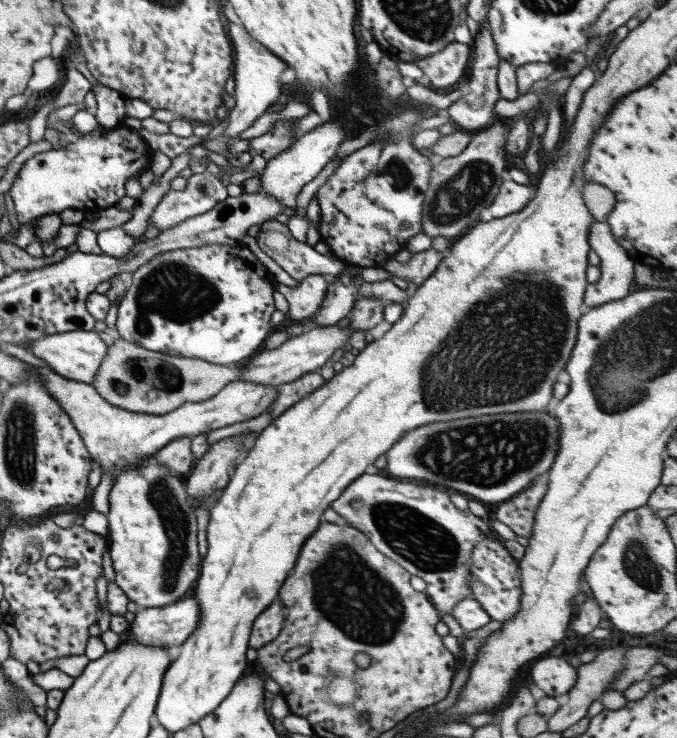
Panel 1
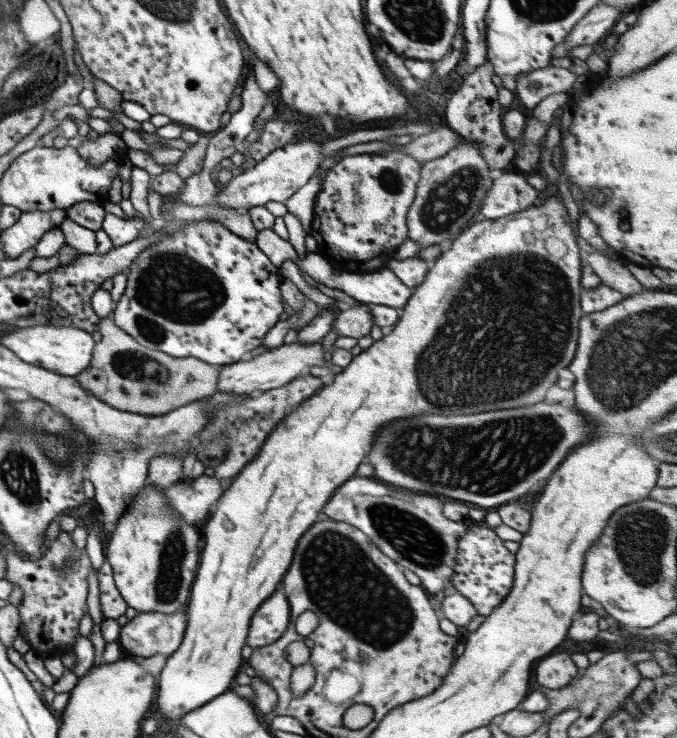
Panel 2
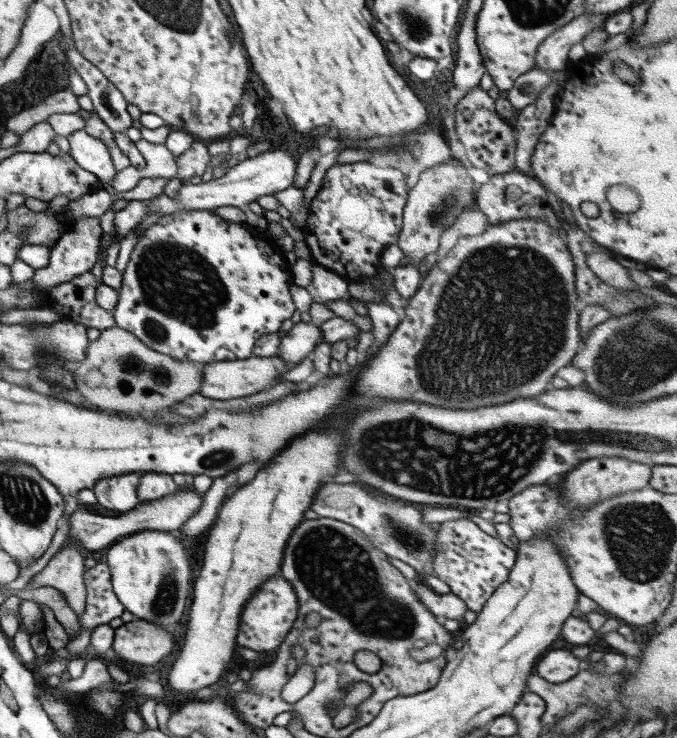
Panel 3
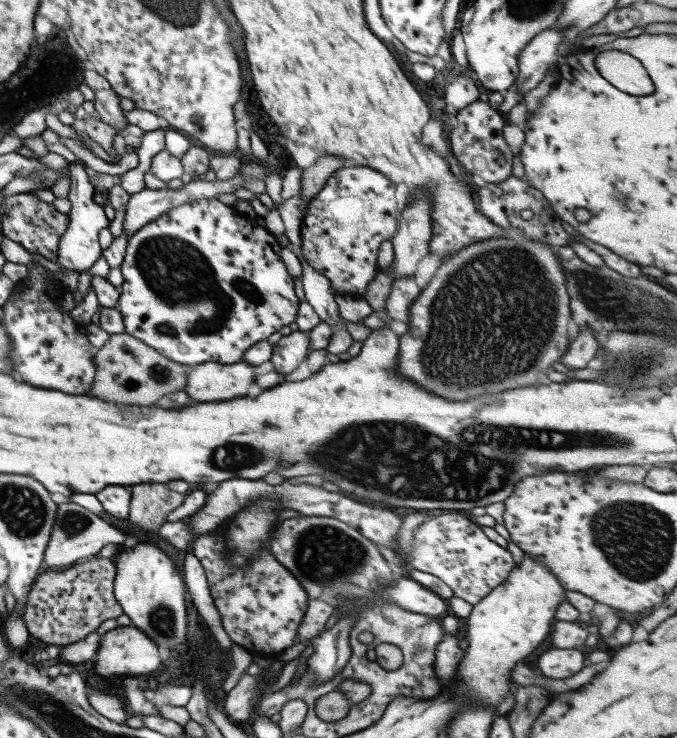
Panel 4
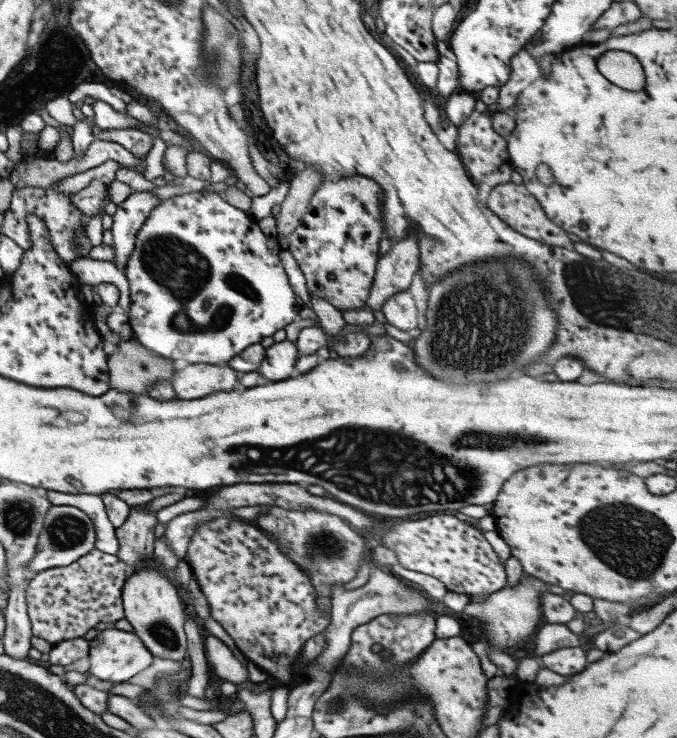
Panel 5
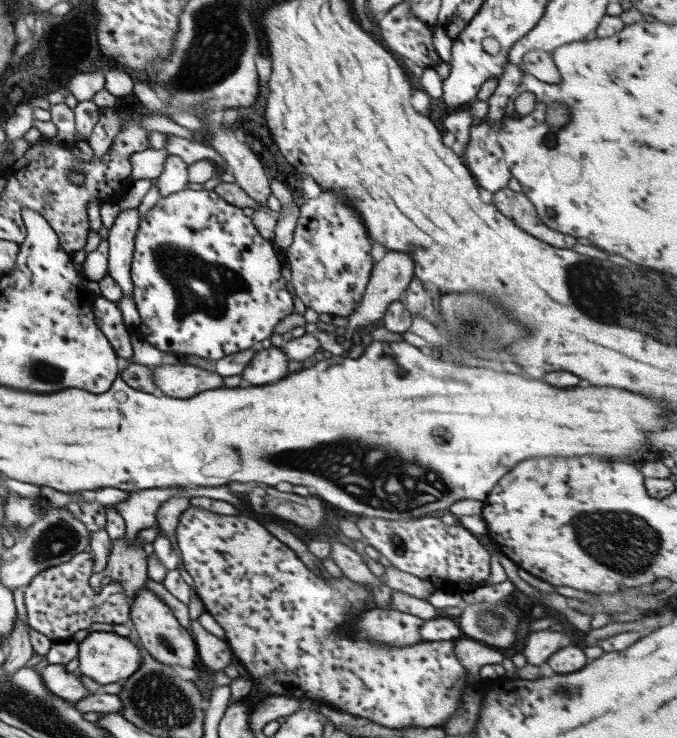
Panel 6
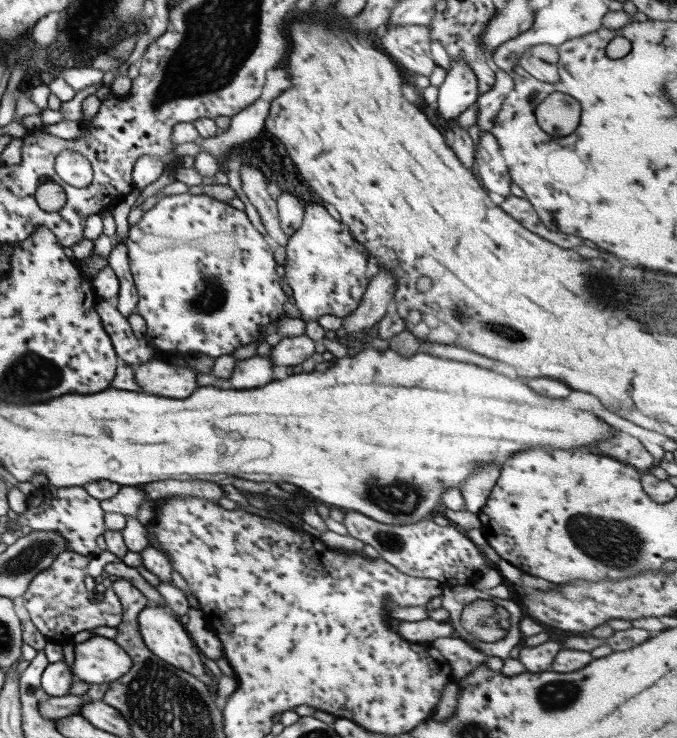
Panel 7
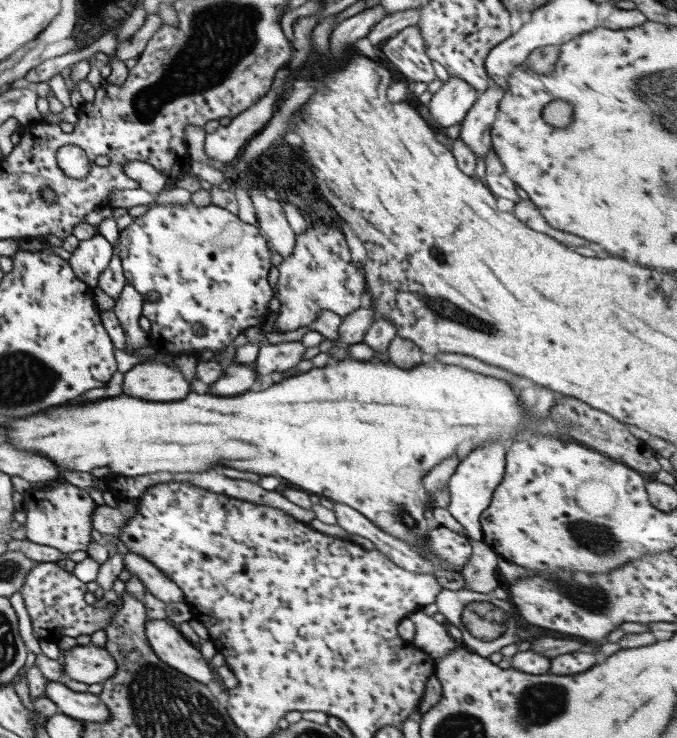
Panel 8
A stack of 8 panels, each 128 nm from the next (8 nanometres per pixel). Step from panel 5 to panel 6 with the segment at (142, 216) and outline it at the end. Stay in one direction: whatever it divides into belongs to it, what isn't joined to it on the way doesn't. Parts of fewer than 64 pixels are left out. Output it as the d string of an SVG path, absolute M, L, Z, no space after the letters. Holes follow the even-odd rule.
M137 206L131 210L119 212L106 238L108 243L106 274L119 286L123 301L129 301L132 298L133 283L130 279L130 263L134 248L133 235L138 230L139 219L141 218Z

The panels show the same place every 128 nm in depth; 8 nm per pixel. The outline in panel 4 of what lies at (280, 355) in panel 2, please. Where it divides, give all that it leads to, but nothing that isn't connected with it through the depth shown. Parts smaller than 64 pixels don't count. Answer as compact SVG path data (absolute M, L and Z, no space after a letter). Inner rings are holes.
M242 360L230 365L209 361L187 369L184 394L195 402L229 400L243 396L252 382L255 382L253 366Z

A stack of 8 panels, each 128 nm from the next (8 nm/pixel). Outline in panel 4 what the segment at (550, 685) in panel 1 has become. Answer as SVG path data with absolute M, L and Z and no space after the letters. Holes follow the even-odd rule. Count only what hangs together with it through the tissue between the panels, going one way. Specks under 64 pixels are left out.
M547 650L537 658L539 673L545 678L567 678L579 672L585 664L579 650Z

